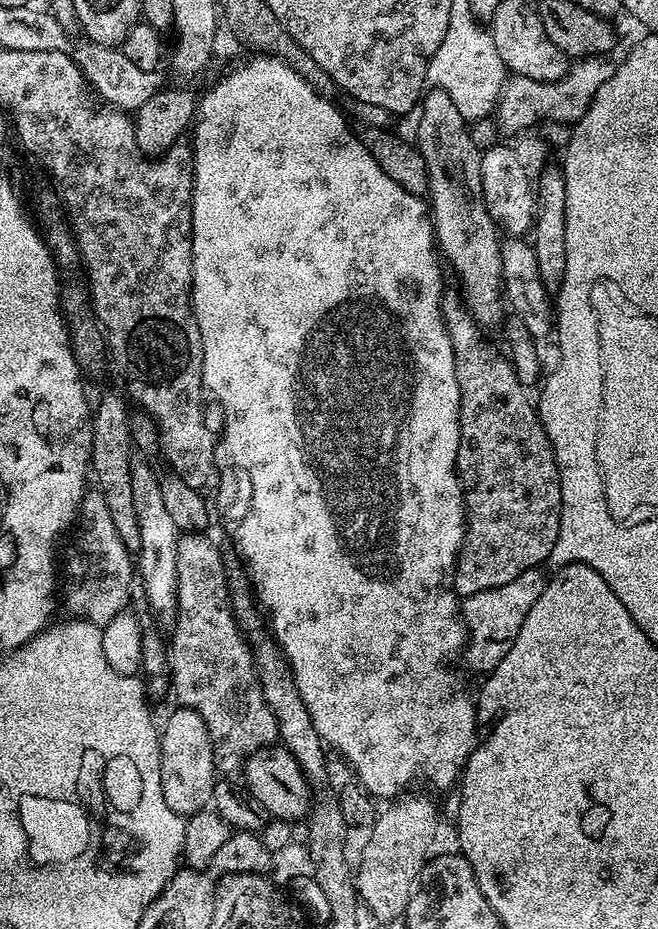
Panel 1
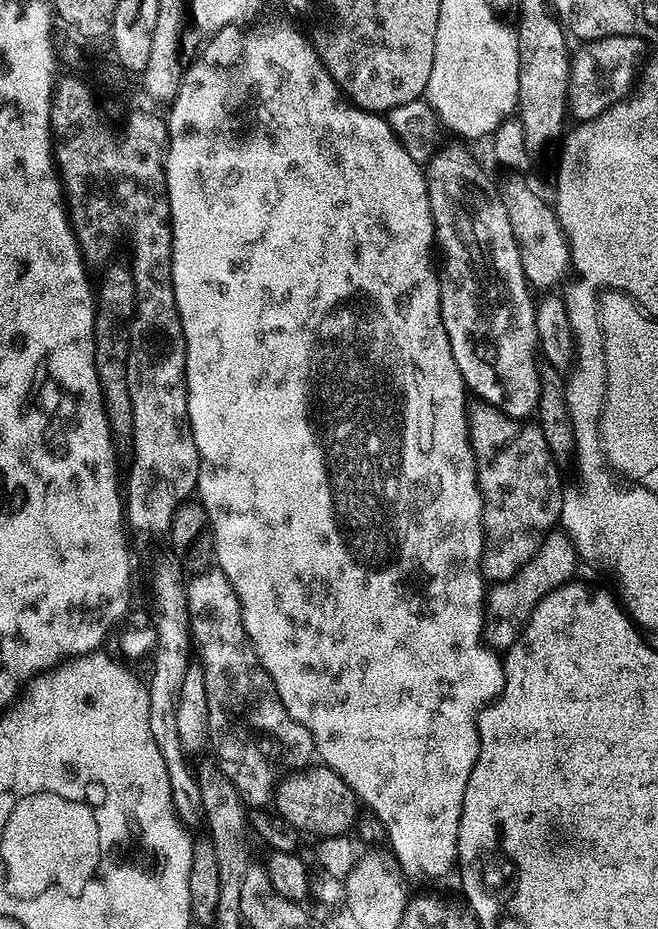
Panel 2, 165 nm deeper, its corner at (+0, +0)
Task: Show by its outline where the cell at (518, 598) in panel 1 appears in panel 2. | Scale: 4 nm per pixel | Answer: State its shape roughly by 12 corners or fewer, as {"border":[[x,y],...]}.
{"border":[[549,532],[484,598],[484,643],[506,650],[538,602],[575,577],[576,547]]}

